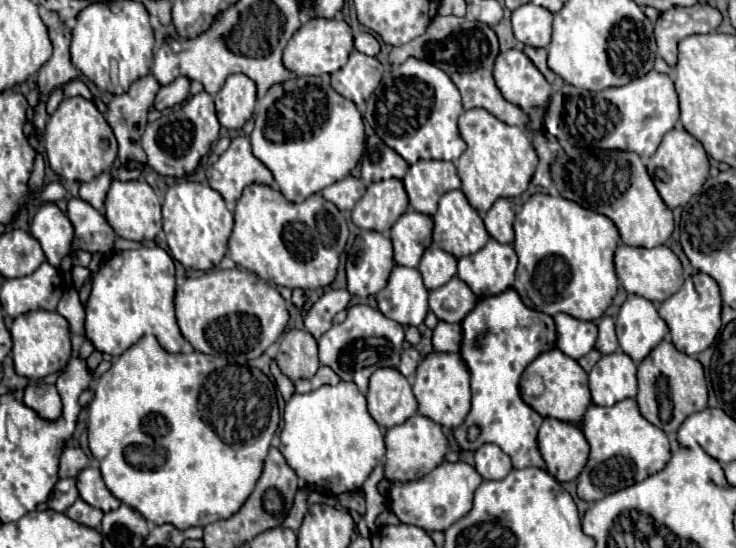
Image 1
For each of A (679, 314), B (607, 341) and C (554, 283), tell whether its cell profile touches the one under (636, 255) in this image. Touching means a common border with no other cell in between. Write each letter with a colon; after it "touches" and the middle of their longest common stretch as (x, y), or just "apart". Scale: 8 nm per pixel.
A: touches (675, 292)
B: apart
C: touches (614, 265)

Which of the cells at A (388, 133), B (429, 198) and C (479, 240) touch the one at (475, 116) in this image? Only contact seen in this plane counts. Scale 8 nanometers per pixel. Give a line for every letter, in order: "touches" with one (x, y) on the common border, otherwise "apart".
A: touches (461, 137)
B: touches (458, 175)
C: touches (469, 202)

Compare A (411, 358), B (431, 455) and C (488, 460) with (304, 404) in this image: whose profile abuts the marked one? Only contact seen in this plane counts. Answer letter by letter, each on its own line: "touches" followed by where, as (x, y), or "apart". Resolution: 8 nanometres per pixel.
A: apart
B: touches (384, 446)
C: apart

